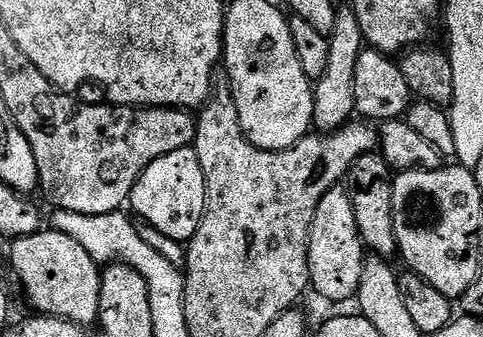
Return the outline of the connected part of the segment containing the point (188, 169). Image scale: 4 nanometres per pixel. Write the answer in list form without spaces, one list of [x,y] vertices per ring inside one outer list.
[[[190,148],[159,156],[159,160],[151,163],[139,176],[128,205],[133,206],[140,221],[163,232],[163,236],[171,236],[171,240],[188,244],[195,236],[205,211],[205,173],[197,153]]]

